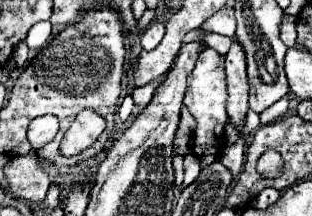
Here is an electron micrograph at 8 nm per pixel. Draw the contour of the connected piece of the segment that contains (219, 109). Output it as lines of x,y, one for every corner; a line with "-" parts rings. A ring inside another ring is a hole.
207,48
197,56
195,68
187,78
187,92
185,92
185,106
197,120
195,128
195,140
193,140
193,154
199,158
201,168
207,168
213,164
221,150
225,148
225,134
223,128
227,124
227,82
225,82
225,70
223,70
223,56
219,56
215,50

